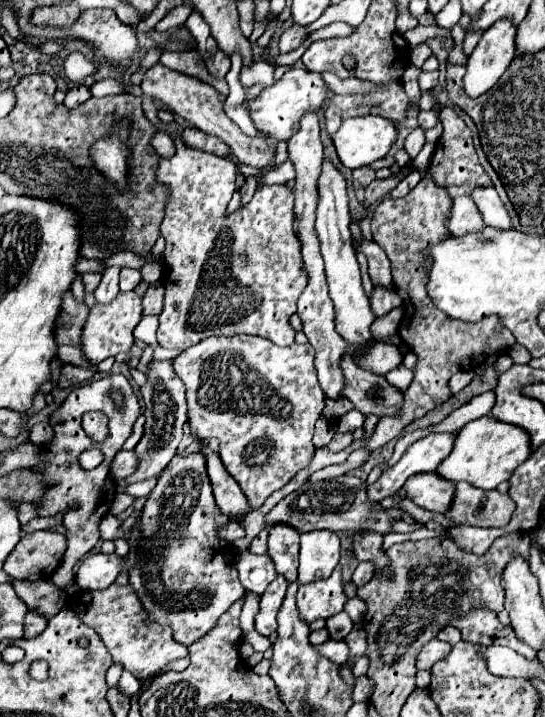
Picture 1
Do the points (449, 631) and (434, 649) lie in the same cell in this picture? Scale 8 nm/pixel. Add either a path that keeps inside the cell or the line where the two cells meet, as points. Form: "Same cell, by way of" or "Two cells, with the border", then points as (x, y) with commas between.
Two cells, with the border (437, 637), (439, 637), (442, 641), (447, 642), (447, 644), (450, 644), (452, 647)

